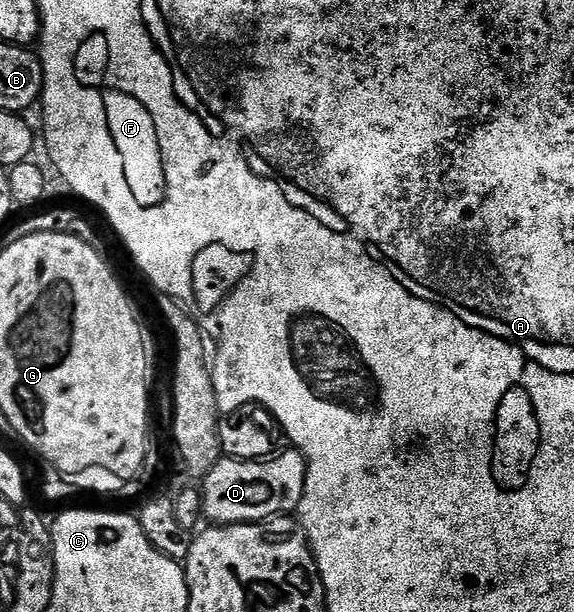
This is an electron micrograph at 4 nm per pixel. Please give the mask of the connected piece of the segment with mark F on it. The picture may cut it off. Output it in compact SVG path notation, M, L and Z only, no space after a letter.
M104 80L104 88L100 88L100 108L104 108L104 128L108 128L104 136L112 140L112 148L116 148L116 156L120 156L120 172L124 172L128 196L132 196L128 216L132 216L132 212L164 208L172 188L168 188L168 164L164 164L164 144L158 142L156 116L142 106L136 92L120 88L120 80L116 80L116 84L108 84L108 80Z

